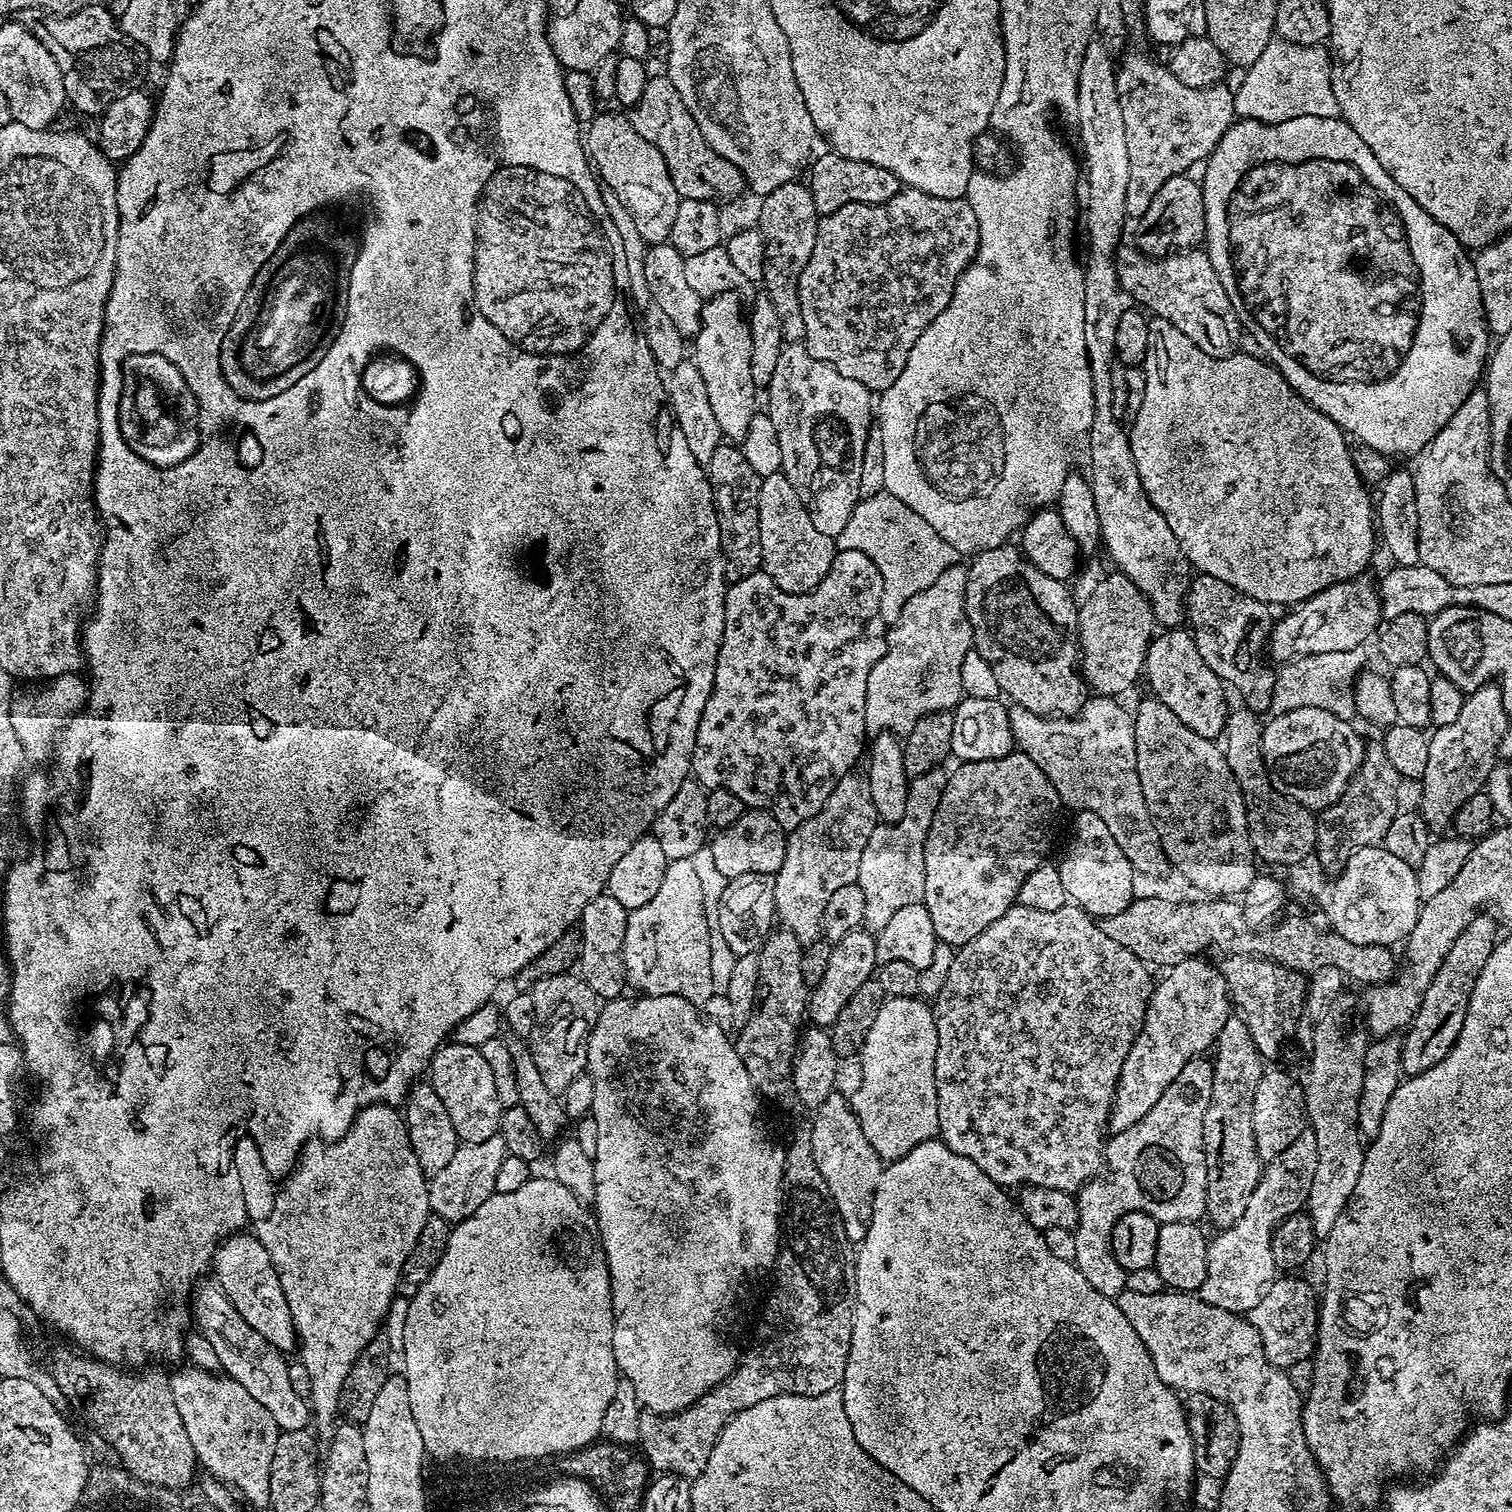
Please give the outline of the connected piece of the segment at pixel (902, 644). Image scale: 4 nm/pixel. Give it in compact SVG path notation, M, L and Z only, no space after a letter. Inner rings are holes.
M956 563L926 590L914 594L906 606L902 606L902 614L896 624L887 629L888 645L886 654L878 662L874 662L874 670L870 670L870 678L866 678L866 718L864 727L869 733L890 732L893 734L907 734L922 718L931 712L943 712L955 709L962 699L962 661L966 654L973 651L972 627L966 618L964 609L964 595L966 594L966 578L968 569L963 563Z

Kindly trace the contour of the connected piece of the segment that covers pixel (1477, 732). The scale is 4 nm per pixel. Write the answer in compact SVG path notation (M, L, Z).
M1489 682L1465 695L1462 714L1458 714L1454 722L1436 728L1431 733L1428 742L1430 759L1426 761L1426 774L1422 781L1424 793L1418 805L1418 811L1428 823L1429 829L1447 829L1462 802L1469 800L1475 792L1487 785L1488 775L1498 764L1499 744L1509 725L1510 717L1504 709L1500 685Z

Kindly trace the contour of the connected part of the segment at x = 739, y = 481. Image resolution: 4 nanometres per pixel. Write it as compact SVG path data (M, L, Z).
M722 442L717 446L706 465L706 471L712 487L712 501L716 507L714 515L720 523L720 548L724 552L725 561L729 565L749 564L749 569L759 569L758 494L762 477L746 462L742 448L732 442Z

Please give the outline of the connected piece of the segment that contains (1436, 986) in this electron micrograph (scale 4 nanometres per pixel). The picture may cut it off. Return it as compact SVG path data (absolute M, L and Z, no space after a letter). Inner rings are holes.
M1477 914L1468 921L1467 926L1458 934L1458 938L1454 938L1454 944L1443 959L1442 966L1435 972L1430 986L1426 988L1419 1012L1401 1041L1402 1064L1407 1077L1417 1076L1430 1066L1436 1066L1457 1041L1458 1034L1465 1024L1472 986L1483 966L1486 966L1486 958L1493 952L1498 939L1497 917L1488 915L1492 914Z

